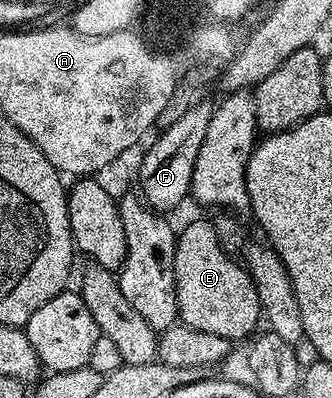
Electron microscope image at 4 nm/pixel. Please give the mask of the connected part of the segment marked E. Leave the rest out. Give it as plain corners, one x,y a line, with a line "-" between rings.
195,219
184,231
178,232
175,241
177,305
182,326
238,341
256,334
255,326
261,323
261,308
250,273
242,262
234,263
226,249
214,222

